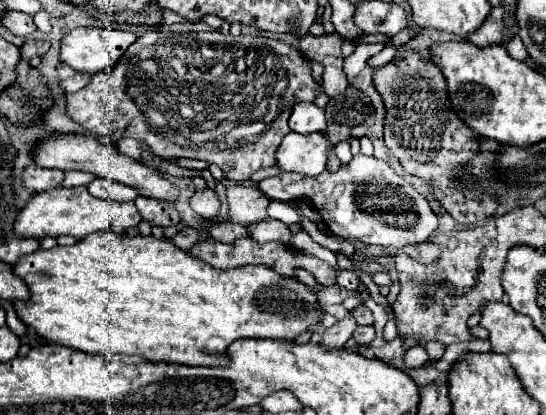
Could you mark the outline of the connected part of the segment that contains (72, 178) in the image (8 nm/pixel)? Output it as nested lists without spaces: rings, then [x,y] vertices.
[[[65,173],[61,187],[75,187],[75,185],[89,185],[95,179],[91,173]]]

